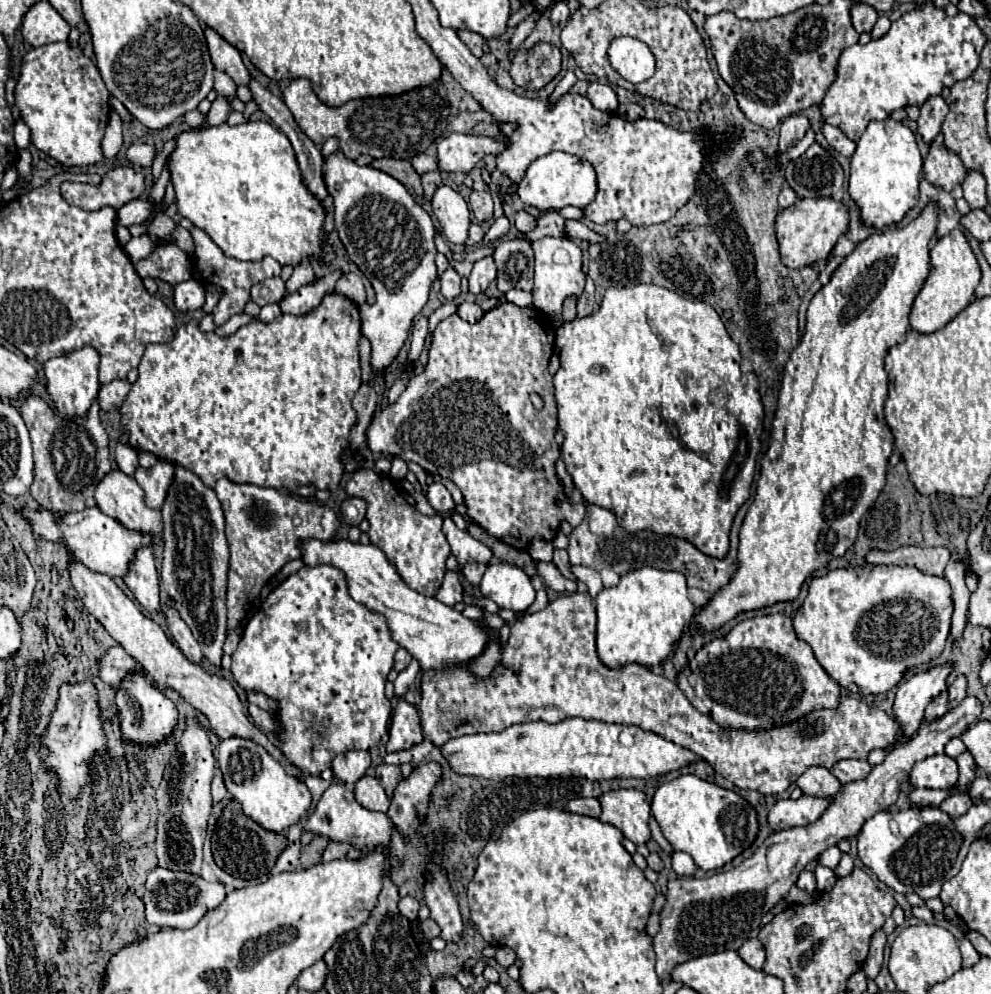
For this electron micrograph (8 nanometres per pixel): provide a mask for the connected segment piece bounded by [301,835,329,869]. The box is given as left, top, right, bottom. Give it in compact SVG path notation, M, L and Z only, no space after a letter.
M313 837L313 841L301 851L301 865L307 869L307 867L311 867L311 865L315 865L315 863L319 863L321 861L321 857L323 857L323 851L325 851L325 847L327 847L327 839L325 837Z

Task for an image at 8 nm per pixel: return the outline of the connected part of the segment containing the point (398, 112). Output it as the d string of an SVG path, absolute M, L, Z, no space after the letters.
M295 79L283 91L283 101L293 113L301 131L315 145L323 145L329 137L337 137L339 149L349 159L357 159L359 155L369 155L373 159L411 159L445 133L449 119L449 109L435 89L415 89L399 97L355 99L341 107L327 107L317 99L307 79Z

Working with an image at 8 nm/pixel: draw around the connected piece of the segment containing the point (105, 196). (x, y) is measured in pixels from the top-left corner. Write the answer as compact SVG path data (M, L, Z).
M131 165L113 167L103 175L101 185L87 183L63 183L61 195L69 205L85 211L97 211L105 205L121 209L125 203L139 199L145 191L145 175L135 171Z

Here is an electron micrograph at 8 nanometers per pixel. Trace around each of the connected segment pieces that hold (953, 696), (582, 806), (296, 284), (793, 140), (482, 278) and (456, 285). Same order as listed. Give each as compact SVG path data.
M963 675L957 677L953 685L949 685L949 711L953 711L965 699L965 687L967 687L967 679Z
M573 799L567 803L567 811L579 813L579 815L589 815L589 817L599 817L601 815L601 803L599 799Z
M305 259L301 265L297 265L297 269L293 271L291 279L287 281L287 295L289 295L289 293L293 293L293 291L297 291L301 285L307 285L307 283L311 283L313 279L315 279L315 275L313 275L313 269L311 269L309 261Z
M795 113L791 117L787 117L781 123L781 137L779 137L779 151L785 153L789 147L797 145L797 141L803 139L803 135L809 129L809 119L803 113Z
M485 257L485 259L479 259L475 261L473 265L473 271L469 275L469 293L473 295L479 295L479 293L485 293L487 285L491 281L495 281L495 263L493 263L493 257Z
M449 267L445 273L441 273L439 281L441 281L441 293L447 301L453 301L461 293L461 277L457 275L457 271L453 267Z

